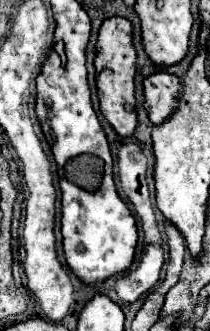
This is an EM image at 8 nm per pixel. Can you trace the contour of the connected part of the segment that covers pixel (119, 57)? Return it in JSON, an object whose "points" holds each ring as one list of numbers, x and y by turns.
{"points":[[109,18,103,22,99,30,99,40,97,40,95,68,97,68,97,90,99,90,103,116,107,118,107,122,113,126,113,130,119,136,123,138,133,136,137,128,137,110,135,110,137,52,133,46,133,26,127,18]]}

